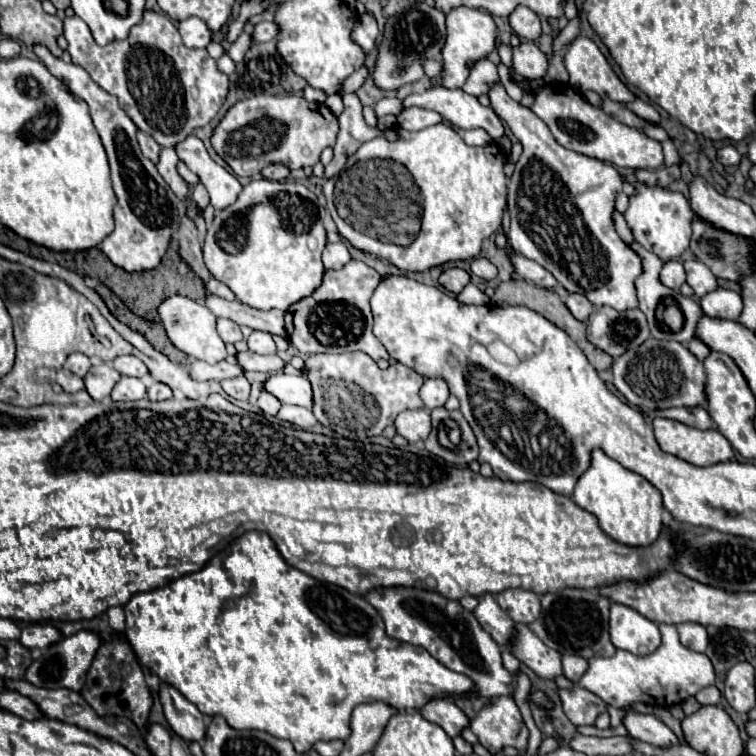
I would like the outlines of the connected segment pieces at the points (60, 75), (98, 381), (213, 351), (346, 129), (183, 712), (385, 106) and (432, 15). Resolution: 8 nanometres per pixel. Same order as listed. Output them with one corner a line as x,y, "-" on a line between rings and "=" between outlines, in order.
35,45
33,49
37,57
47,65
47,69
57,79
61,79
75,97
81,97
91,107
93,125
99,131
103,147
107,151
107,159
111,167
111,183
117,195
117,207
115,207
115,229
101,243
103,253
111,259
113,265
125,271
149,271
149,269
159,267
161,257
165,255
171,243
171,237
177,233
179,223
181,223
179,211
177,211
179,201
173,195
173,191
169,191
169,185
157,173
155,163
143,157
137,137
135,137
137,133
135,123
119,107
117,97
103,91
83,67
65,63
63,59
53,57
49,49
43,45
=
101,363
89,369
85,375
85,389
93,397
93,401
104,401
110,398
115,383
121,375
113,369
111,363
=
173,295
161,303
159,317
161,317
161,323
167,331
167,337
173,341
173,345
177,349
181,349
183,353
187,353
189,357
201,359
207,363
219,363
227,357
225,343
221,341
221,337
217,335
217,329
215,329
217,317
209,311
209,307
205,307
205,303
193,301
193,299
181,297
181,295
=
355,93
343,95
343,103
345,103
345,109
339,115
339,135
337,135
337,143
333,147
335,149
335,155
333,155
333,161
325,167
325,179
337,175
345,167
347,159
365,141
373,139
375,135
384,136
389,141
398,139
398,134
395,129
381,131
380,129
367,127
365,119
363,119
363,113
361,113
361,101
357,99
=
161,683
159,699
163,705
165,719
175,735
183,741
201,741
205,737
205,719
201,711
187,701
173,685
=
385,97
385,99
381,99
381,101
377,101
377,105
375,105
375,115
377,117
385,117
385,115
399,115
403,111
403,107
401,107
401,99
397,99
397,97
=
417,1
415,5
395,13
387,19
383,29
383,39
377,45
377,63
371,73
371,79
381,91
395,91
407,83
415,83
425,77
423,61
439,59
441,47
445,45
445,13

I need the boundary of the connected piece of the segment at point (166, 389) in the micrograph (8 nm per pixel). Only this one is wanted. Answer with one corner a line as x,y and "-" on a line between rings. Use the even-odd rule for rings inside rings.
153,383
153,385
149,385
147,395
149,395
151,401
163,401
163,399
171,399
173,397
171,387
165,385
165,383

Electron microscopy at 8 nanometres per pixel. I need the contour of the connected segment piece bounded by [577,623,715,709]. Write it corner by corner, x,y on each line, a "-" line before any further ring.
659,625
663,641
657,651
649,655
633,655
629,651
617,651
613,657
593,657
589,659
587,673
577,681
579,687
589,689
599,695
605,703
613,707
625,707
625,703
643,701
655,707
673,707
681,705
685,699
697,695
703,687
715,685
715,671
705,653
689,651
681,645
675,625

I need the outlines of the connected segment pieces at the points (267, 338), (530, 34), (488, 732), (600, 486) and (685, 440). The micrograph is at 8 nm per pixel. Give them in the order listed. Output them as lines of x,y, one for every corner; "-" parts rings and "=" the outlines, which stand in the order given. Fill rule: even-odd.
253,331
247,339
249,343
249,349
253,353
259,353
259,355
275,355
277,353
277,347
275,347
275,341
269,333
263,333
263,331
=
523,5
509,15
509,25
521,39
527,39
527,41
535,41
541,35
539,17
529,7
523,7
=
497,697
485,705
475,719
471,719
471,731
491,753
499,753
503,747
525,751
529,741
529,729
513,697
=
601,449
591,451
591,463
585,473
575,483
573,501
585,511
599,519
601,529
615,541
631,547
647,547
661,533
661,513
663,499
657,487
653,487
645,477
633,473
619,465
615,459
607,457
=
655,417
653,431
657,443
665,453
681,457
693,465
713,465
729,461
735,453
731,443
717,429
701,431
673,419

